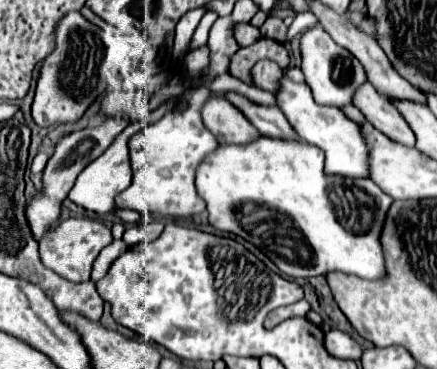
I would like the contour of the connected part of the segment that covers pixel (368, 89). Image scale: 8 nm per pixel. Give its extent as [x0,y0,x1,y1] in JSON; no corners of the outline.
[352,82,416,146]

